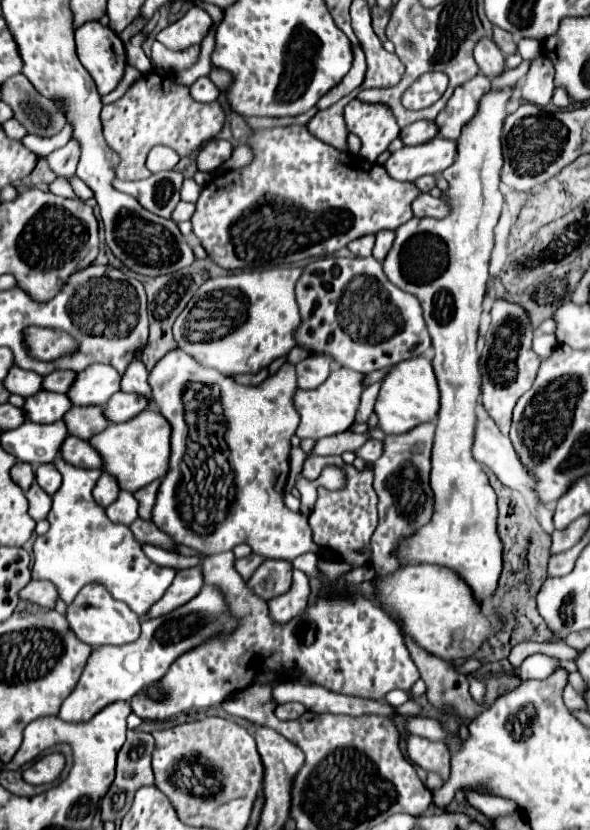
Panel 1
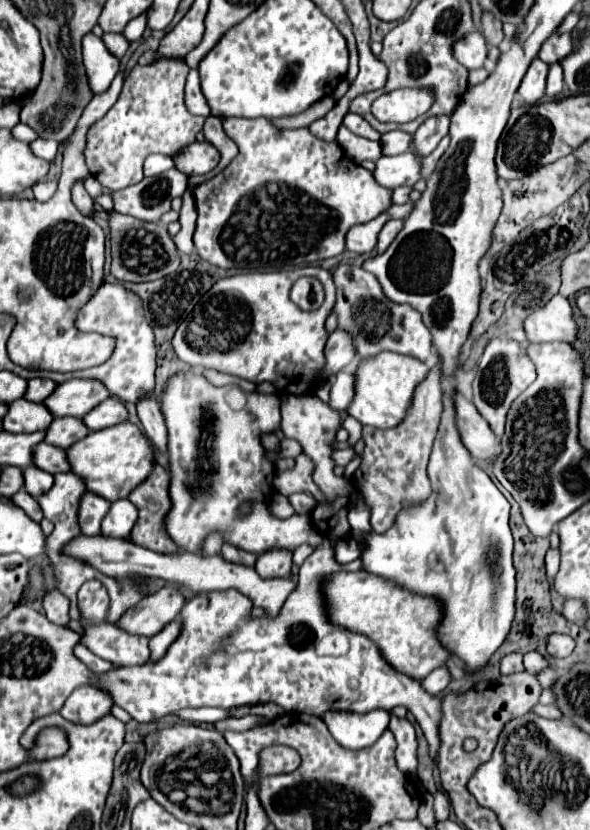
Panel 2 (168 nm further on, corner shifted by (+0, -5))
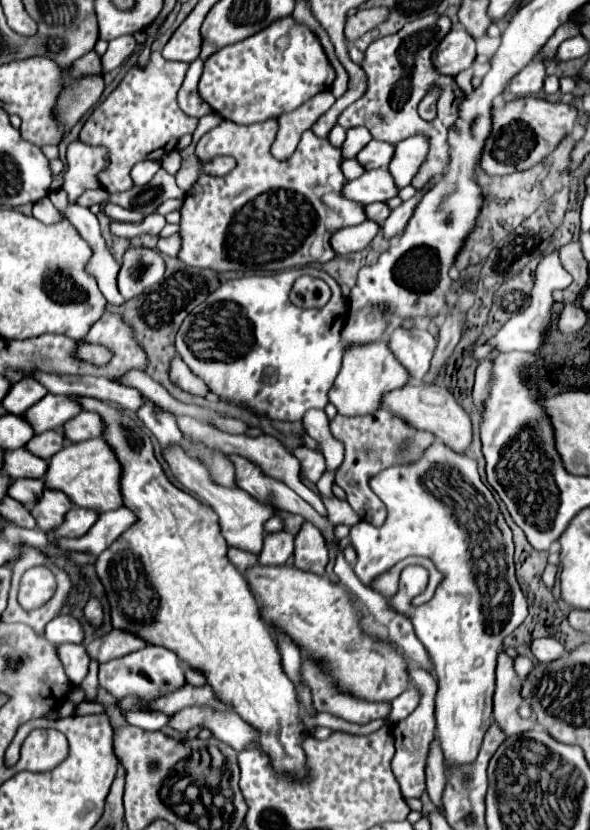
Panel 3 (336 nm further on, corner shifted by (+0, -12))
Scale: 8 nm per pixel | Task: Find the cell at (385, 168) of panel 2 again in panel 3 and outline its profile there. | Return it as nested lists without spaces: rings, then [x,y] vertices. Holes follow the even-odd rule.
[[[370,170],[364,172],[356,180],[348,180],[346,188],[342,188],[342,196],[348,200],[354,200],[358,204],[372,204],[372,202],[384,202],[398,194],[398,188],[390,176],[388,170]]]

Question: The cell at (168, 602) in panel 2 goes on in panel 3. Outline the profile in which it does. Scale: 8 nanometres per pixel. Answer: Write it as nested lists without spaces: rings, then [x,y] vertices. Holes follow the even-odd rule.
[[[110,630],[108,634],[96,638],[94,642],[90,642],[86,646],[86,652],[88,652],[88,658],[90,660],[96,660],[98,664],[104,664],[108,660],[114,660],[114,658],[120,658],[120,656],[126,656],[130,652],[136,652],[136,650],[142,650],[146,646],[144,640],[124,632],[124,630]]]

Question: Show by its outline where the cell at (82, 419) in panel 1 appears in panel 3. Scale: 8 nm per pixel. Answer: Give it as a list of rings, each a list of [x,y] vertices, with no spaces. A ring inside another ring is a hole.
[[[48,430],[42,434],[36,434],[28,444],[26,450],[36,454],[38,458],[50,460],[54,456],[54,452],[58,452],[64,446],[64,436],[58,430]]]

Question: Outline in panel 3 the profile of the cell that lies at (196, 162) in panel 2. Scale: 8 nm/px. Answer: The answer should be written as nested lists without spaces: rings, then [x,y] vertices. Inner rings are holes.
[[[176,150],[170,152],[170,154],[166,154],[166,156],[160,160],[160,164],[162,164],[162,168],[164,168],[166,172],[176,174],[178,168],[180,168],[180,154],[178,154]]]

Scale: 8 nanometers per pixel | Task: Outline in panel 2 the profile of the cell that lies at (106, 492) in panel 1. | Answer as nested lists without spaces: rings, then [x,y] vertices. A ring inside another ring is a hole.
[[[90,491],[84,493],[82,503],[80,503],[80,511],[78,511],[80,529],[84,535],[102,535],[100,523],[106,517],[106,513],[110,511],[110,505],[112,503],[100,495],[94,495]]]

